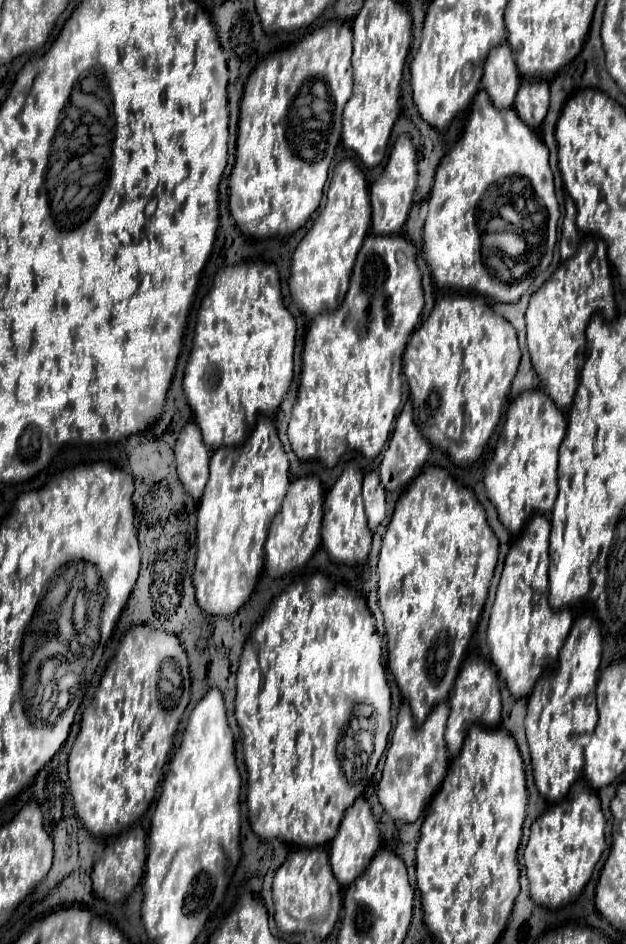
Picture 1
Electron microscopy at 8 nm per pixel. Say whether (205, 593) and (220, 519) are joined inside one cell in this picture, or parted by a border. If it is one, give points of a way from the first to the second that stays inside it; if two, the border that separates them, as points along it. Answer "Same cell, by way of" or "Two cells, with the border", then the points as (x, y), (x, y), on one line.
Same cell, by way of (217, 558)

